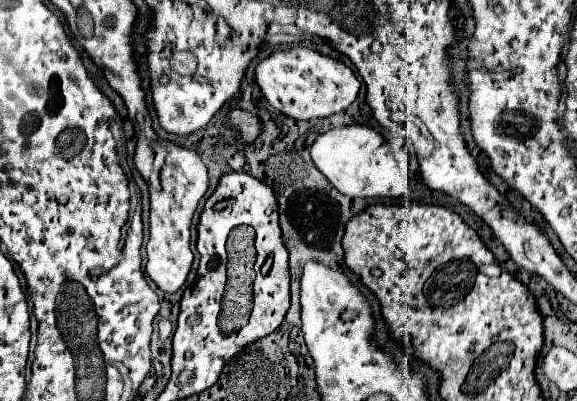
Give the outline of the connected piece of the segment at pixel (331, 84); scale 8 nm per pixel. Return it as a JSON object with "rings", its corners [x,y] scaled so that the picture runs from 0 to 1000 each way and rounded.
{"rings":[[[536,117],[477,127],[445,162],[442,192],[466,262],[504,297],[549,297],[598,277],[615,252],[626,217],[601,162]]]}

